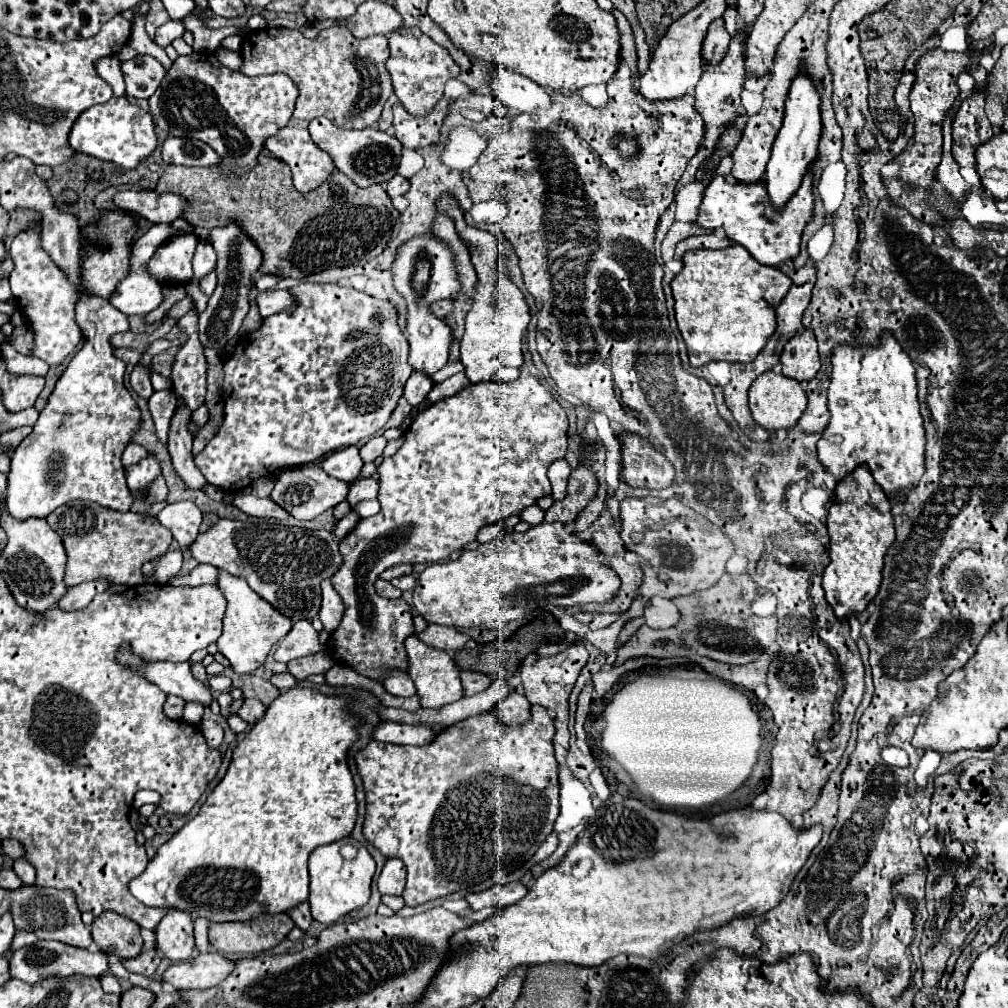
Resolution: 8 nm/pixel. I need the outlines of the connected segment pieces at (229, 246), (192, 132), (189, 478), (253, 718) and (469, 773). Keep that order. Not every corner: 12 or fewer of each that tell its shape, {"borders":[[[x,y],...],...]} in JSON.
{"borders":[[[210,229],[218,285],[200,313],[204,347],[224,347],[248,313],[256,243]],[[214,53],[178,57],[148,99],[224,175],[256,165],[290,121],[284,73],[246,77]],[[178,407],[168,451],[184,485],[202,491],[206,479],[194,465],[190,411]],[[246,699],[238,715],[254,725],[266,707],[258,699]],[[480,713],[356,755],[408,907],[520,869],[560,811],[554,723]]]}

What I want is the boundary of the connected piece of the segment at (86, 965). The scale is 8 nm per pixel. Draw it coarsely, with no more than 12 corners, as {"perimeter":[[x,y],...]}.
{"perimeter":[[38,941],[10,957],[12,977],[108,971],[108,955],[60,941]]}

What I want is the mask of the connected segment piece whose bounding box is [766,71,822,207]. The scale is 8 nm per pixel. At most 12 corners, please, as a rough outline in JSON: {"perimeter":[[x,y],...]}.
{"perimeter":[[800,71],[766,165],[782,207],[818,155],[820,95]]}

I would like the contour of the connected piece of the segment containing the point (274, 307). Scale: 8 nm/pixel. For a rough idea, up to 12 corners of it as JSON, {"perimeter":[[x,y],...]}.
{"perimeter":[[288,289],[256,297],[262,317],[298,307]]}

